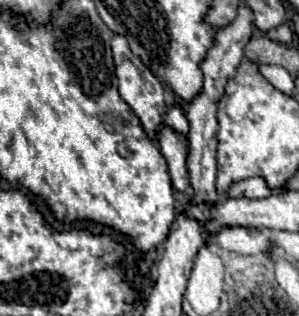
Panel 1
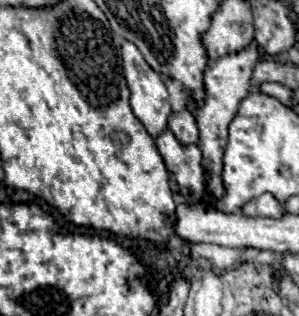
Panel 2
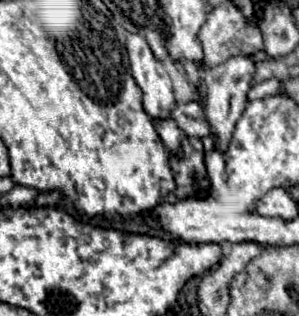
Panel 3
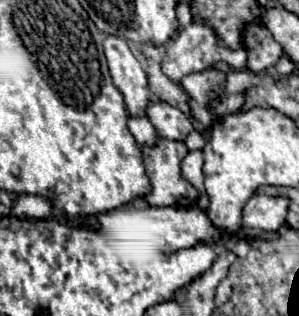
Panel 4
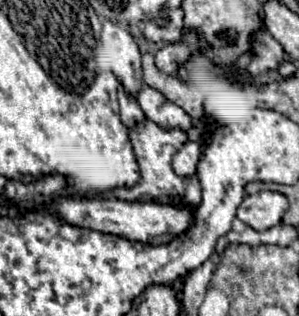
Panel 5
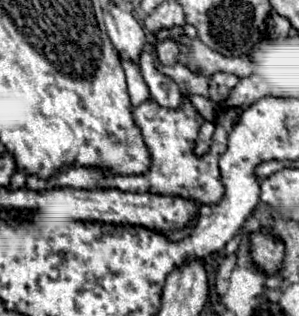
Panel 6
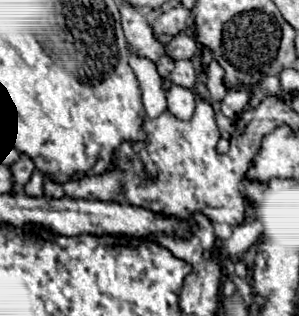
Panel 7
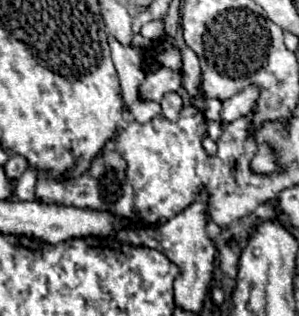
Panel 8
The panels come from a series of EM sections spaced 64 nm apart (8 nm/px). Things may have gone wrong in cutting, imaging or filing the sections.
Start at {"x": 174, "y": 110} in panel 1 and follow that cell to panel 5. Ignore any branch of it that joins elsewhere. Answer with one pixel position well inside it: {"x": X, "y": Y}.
{"x": 167, "y": 115}

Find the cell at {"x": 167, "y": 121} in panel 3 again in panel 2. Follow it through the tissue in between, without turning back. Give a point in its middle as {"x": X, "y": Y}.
{"x": 185, "y": 162}

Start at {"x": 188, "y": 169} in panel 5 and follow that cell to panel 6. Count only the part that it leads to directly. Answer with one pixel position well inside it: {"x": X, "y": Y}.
{"x": 204, "y": 141}

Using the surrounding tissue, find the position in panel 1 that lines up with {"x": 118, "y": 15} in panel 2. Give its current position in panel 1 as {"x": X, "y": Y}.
{"x": 105, "y": 1}

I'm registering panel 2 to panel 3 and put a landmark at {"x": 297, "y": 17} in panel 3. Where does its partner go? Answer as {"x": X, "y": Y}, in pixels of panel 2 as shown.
{"x": 291, "y": 20}

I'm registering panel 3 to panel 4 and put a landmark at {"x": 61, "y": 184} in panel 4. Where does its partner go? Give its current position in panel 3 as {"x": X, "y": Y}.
{"x": 80, "y": 175}

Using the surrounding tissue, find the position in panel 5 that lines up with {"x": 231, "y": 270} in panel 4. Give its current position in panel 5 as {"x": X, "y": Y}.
{"x": 222, "y": 268}

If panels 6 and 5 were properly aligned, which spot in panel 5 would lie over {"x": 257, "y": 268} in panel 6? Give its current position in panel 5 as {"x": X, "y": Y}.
{"x": 230, "y": 285}

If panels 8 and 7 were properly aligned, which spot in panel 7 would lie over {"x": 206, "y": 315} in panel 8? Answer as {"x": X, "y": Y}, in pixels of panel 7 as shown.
{"x": 215, "y": 311}

